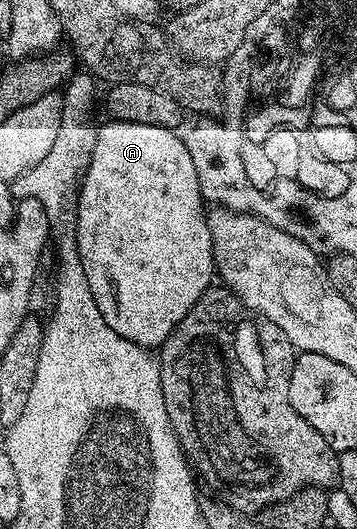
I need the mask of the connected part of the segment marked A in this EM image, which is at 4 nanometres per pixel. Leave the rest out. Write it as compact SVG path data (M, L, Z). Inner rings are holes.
M119 119L109 122L98 127L96 149L92 149L92 161L85 175L80 179L76 226L73 228L72 235L78 238L76 246L80 261L84 265L84 277L88 277L88 289L92 289L92 297L107 325L120 337L138 344L139 347L158 349L174 332L178 322L190 312L192 305L196 305L196 301L200 301L202 294L210 290L212 280L215 278L214 246L212 245L208 207L202 197L200 181L196 175L196 165L192 165L192 157L186 148L185 138L177 130L160 125L129 123Z

